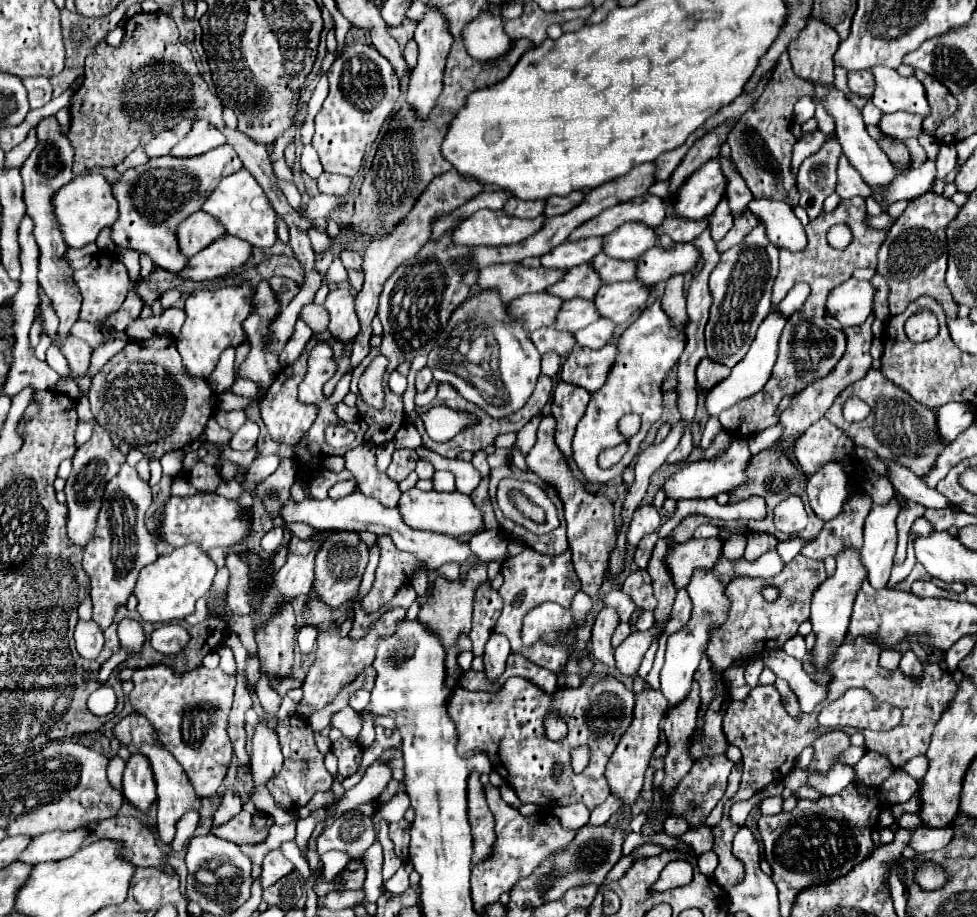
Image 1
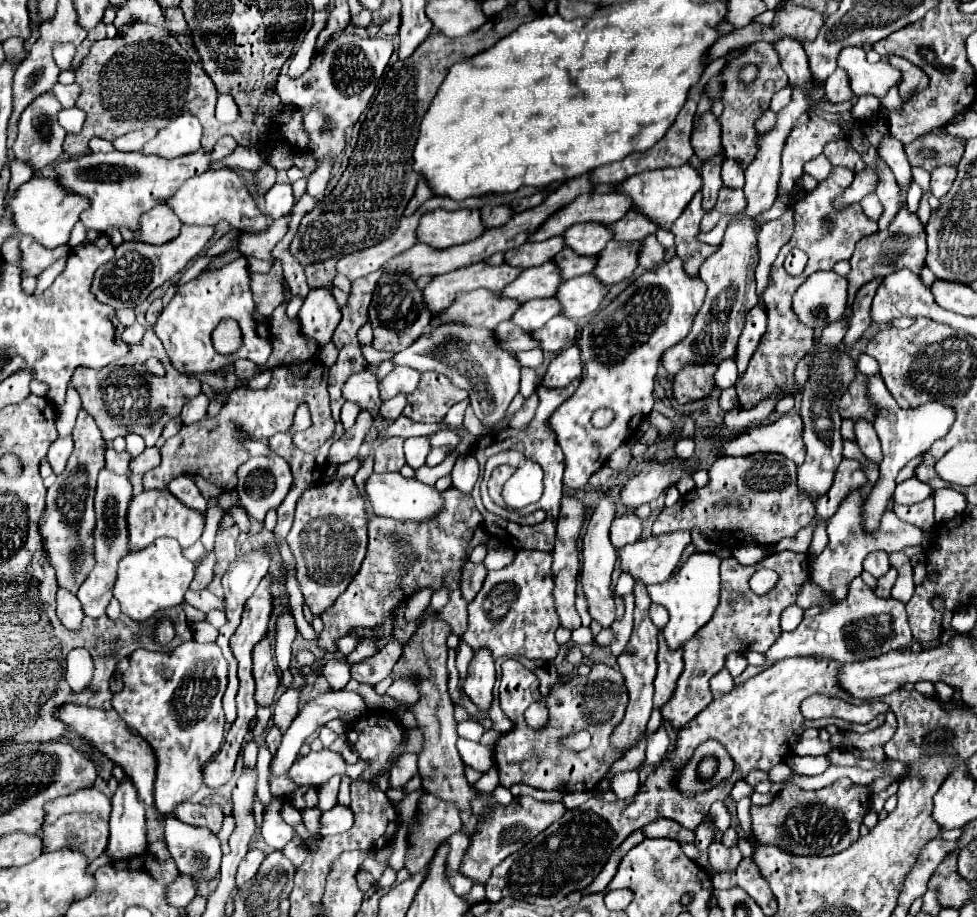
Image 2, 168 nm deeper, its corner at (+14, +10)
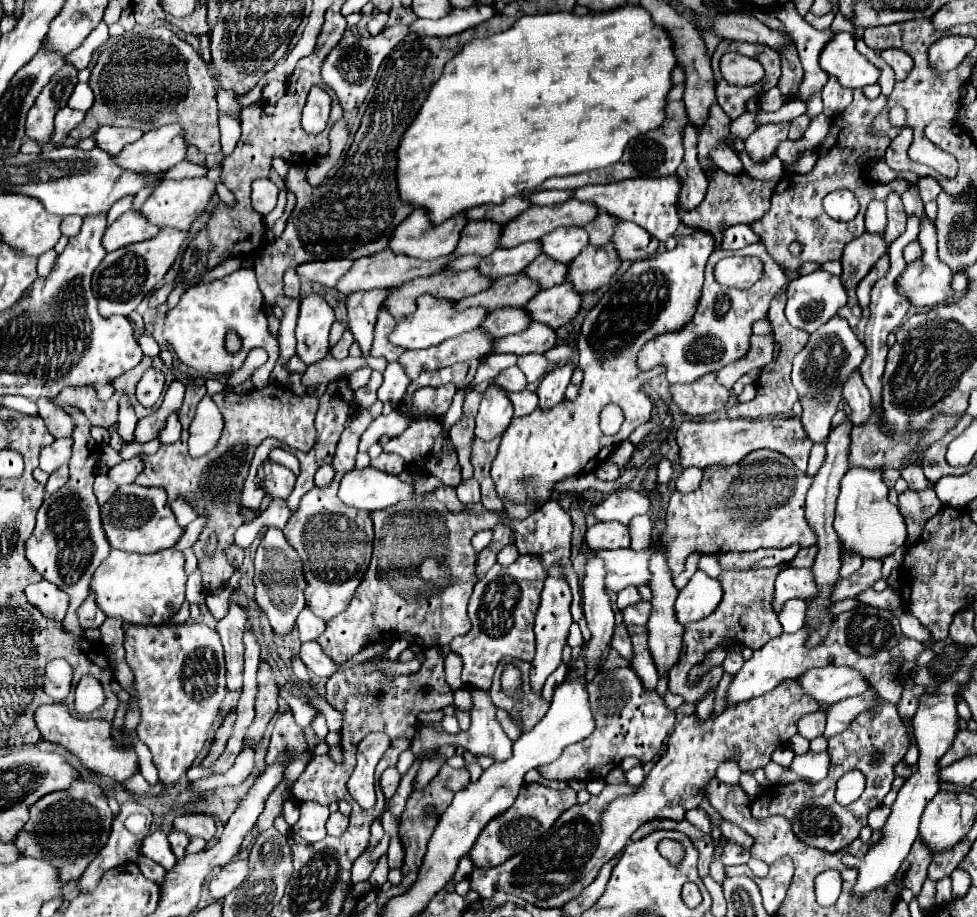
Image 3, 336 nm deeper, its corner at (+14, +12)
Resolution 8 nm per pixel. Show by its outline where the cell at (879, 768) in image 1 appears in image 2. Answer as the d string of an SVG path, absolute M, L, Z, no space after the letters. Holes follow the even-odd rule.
M796 756L792 762L794 762L794 768L800 774L806 774L806 776L822 774L826 768L832 766L832 762L830 762L828 756L818 756L818 758L800 758L800 756Z

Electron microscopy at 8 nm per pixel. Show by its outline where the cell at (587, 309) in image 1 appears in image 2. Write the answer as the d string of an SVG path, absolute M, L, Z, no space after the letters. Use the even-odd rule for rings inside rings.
M552 296L552 298L538 298L524 302L512 320L518 326L522 326L526 332L534 332L542 328L552 316L558 314L562 314L562 304L558 302L556 296Z

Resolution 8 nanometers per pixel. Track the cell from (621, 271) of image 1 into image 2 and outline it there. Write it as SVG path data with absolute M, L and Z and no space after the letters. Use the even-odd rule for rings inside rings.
M566 248L566 250L562 250L562 254L558 254L558 258L554 258L554 262L560 266L562 278L568 280L568 278L576 278L582 274L590 274L594 270L598 258L582 256L582 254L576 254L574 250Z

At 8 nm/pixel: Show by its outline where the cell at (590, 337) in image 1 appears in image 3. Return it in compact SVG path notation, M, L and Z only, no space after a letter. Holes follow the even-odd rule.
M528 324L526 330L522 330L520 334L512 334L512 336L504 336L492 342L492 350L490 354L530 354L530 352L546 352L554 346L556 342L556 332L546 328L544 324Z

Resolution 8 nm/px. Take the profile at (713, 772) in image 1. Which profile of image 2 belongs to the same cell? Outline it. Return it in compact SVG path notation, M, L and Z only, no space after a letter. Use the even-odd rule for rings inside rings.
M714 756L702 758L702 762L698 764L698 780L700 782L712 780L716 776L716 768L718 768L718 760Z

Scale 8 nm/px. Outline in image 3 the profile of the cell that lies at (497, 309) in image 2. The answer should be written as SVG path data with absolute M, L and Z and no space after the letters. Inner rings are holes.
M420 296L416 300L416 312L398 318L398 324L390 332L388 340L400 348L432 348L448 338L456 338L464 332L478 328L478 322L482 322L482 316L486 316L484 308L468 308L462 312L454 312L454 306L450 300L434 300L432 296Z

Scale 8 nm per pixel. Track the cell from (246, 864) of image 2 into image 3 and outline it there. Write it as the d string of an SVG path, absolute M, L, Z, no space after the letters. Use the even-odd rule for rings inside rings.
M234 860L234 862L226 864L220 872L216 872L210 878L210 882L208 882L208 894L214 900L224 898L234 888L238 888L238 884L242 884L242 880L246 878L246 872L248 872L248 860Z

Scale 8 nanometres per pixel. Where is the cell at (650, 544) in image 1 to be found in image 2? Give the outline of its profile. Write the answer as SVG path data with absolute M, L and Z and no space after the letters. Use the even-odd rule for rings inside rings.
M622 572L615 586L614 591L618 595L625 595L627 593L632 592L633 587L634 587L633 577L627 572Z

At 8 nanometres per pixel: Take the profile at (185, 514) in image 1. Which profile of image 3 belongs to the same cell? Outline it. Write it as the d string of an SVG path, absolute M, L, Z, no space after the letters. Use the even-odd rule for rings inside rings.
M136 484L120 486L118 492L100 506L102 514L102 528L112 548L124 552L138 552L138 554L152 554L164 548L172 548L178 538L182 536L182 528L178 528L170 504L166 502L164 488L144 488Z

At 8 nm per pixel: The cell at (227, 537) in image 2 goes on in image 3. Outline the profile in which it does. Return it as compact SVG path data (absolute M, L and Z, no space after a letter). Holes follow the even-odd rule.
M188 384L182 408L178 410L180 424L182 424L180 440L174 444L162 444L156 454L148 454L148 456L140 454L144 468L138 474L134 484L162 486L168 490L168 502L172 502L176 498L184 498L190 502L190 506L194 506L194 510L198 514L208 514L204 530L200 532L192 550L198 558L198 568L202 572L202 584L210 592L224 586L234 572L232 564L224 556L224 550L234 542L236 528L246 522L246 518L240 512L240 508L242 508L240 494L242 494L244 480L248 476L248 468L250 468L250 462L254 458L258 444L266 438L278 438L280 442L288 444L290 448L308 452L316 440L314 416L318 410L318 398L310 398L310 396L298 398L294 392L288 392L284 398L276 398L276 396L264 396L262 392L264 390L244 392L244 394L236 394L236 392L214 394L212 400L216 402L216 406L220 408L220 412L224 416L224 434L212 452L208 452L202 458L190 458L188 446L186 446L188 426L194 418L198 402L206 396L206 386ZM212 532L216 532L216 536L218 536L218 548L216 548L216 554L212 558L208 558L204 554L204 544Z

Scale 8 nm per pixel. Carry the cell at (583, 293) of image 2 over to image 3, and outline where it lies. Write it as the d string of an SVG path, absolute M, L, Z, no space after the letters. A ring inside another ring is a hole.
M564 282L550 290L540 290L524 306L524 312L532 322L540 322L556 330L578 314L580 300L580 294L576 294L574 288L570 288L570 282Z

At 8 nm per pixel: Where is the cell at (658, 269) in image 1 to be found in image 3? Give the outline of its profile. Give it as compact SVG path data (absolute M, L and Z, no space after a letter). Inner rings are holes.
M610 244L606 246L586 246L570 264L566 272L566 280L574 286L576 292L590 292L598 290L600 286L608 284L616 270L620 268L618 254Z

